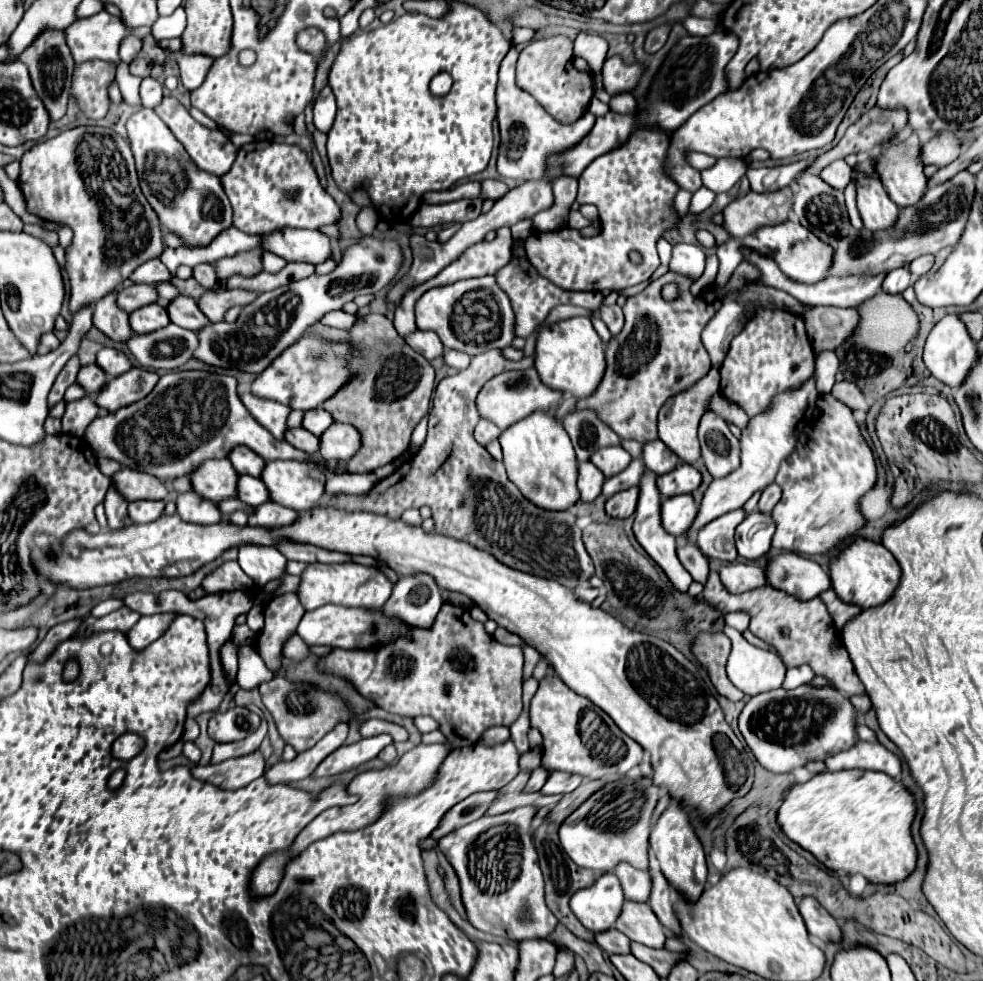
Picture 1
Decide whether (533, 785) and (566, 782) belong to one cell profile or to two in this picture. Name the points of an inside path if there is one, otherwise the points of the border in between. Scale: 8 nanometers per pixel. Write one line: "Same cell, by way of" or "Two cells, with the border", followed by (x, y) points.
Two cells, with the border (540, 792), (540, 789), (542, 789), (542, 787), (546, 784), (546, 781), (548, 781), (548, 779), (550, 778), (551, 772)

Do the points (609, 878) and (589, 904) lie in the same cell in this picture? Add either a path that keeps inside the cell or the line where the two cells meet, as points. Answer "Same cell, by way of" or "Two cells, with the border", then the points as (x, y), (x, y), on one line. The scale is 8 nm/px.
Same cell, by way of (599, 889)

